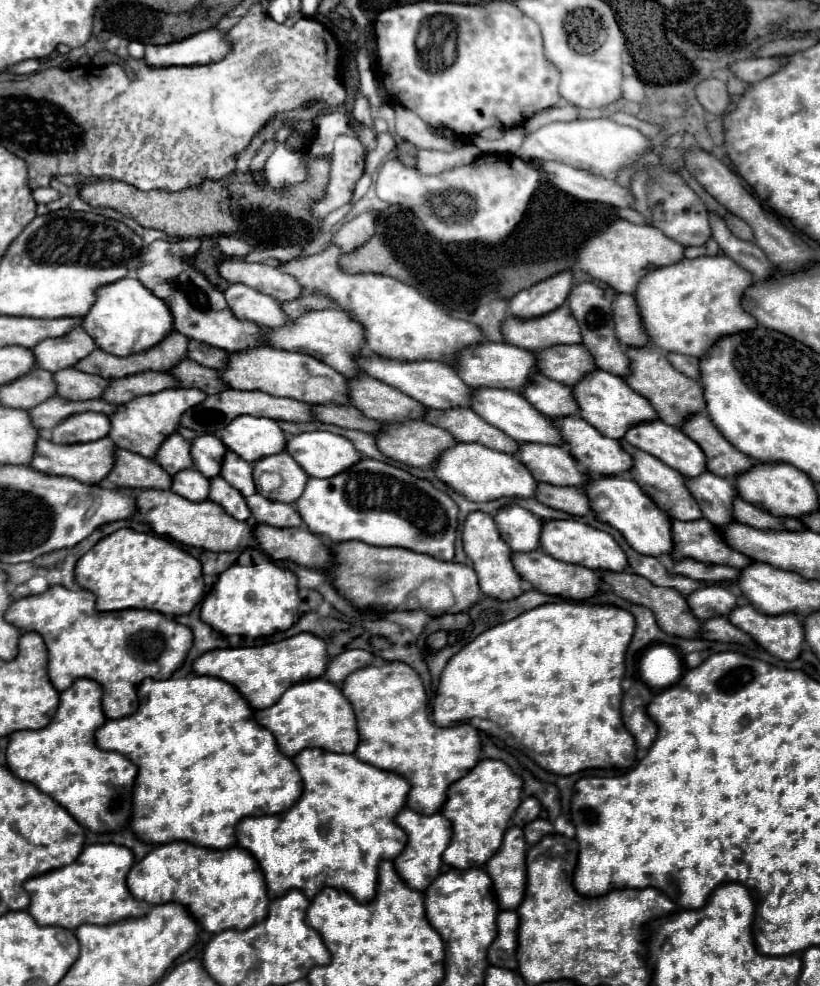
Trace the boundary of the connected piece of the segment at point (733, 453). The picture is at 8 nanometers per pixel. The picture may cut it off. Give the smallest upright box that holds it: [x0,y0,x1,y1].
[681,413,753,477]

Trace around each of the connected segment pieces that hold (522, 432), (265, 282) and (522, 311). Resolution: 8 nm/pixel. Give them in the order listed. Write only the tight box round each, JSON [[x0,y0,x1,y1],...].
[[471,387,563,445],[217,259,303,301],[509,271,575,315]]

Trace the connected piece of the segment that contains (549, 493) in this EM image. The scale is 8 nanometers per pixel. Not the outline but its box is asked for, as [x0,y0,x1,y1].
[535,483,591,515]

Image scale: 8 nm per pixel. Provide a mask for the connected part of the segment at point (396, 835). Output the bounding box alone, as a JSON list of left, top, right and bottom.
[237,749,409,903]

